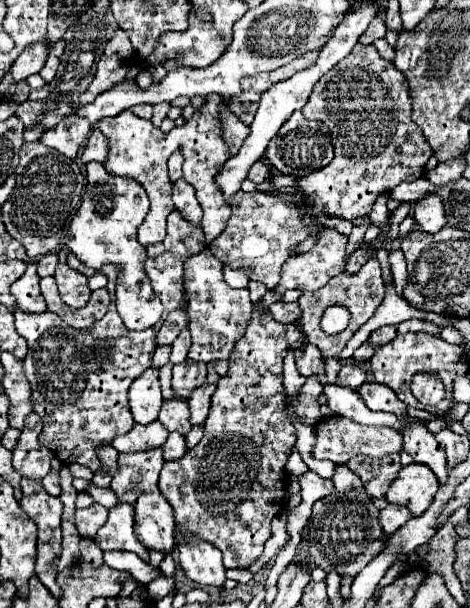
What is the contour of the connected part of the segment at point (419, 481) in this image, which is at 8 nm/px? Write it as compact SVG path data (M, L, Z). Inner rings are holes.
M410 463L408 467L400 469L398 477L386 493L386 499L388 503L408 507L410 513L418 517L430 507L438 487L438 479L430 469L418 463Z

